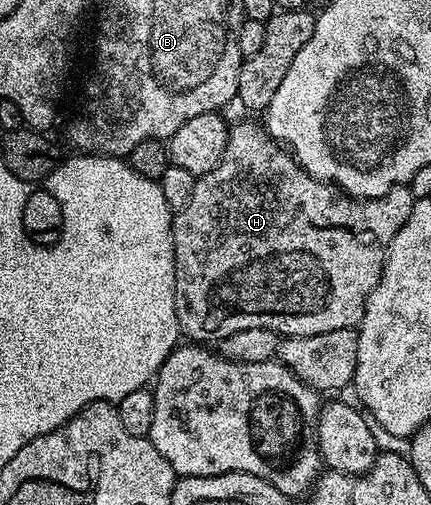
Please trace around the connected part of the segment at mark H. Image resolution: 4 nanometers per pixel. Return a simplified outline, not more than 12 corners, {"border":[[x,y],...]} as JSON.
{"border":[[262,125],[171,219],[179,329],[358,327],[410,185],[353,198]]}

